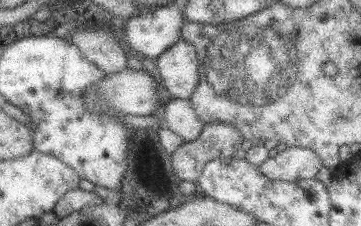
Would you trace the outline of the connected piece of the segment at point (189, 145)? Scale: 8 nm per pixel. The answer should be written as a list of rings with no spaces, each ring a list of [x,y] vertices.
[[[223,121],[203,124],[196,139],[183,141],[171,154],[171,166],[181,181],[196,182],[207,161],[230,157],[240,148],[240,132]]]

